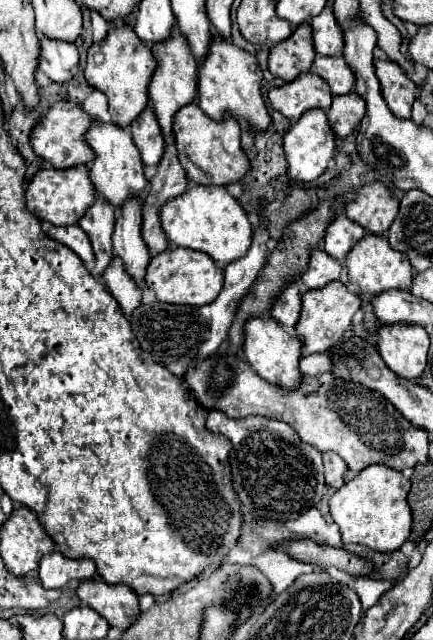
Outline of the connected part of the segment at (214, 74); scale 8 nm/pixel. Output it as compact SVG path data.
M215 34L213 42L209 44L209 54L205 54L205 62L199 64L197 76L199 76L197 78L199 106L209 118L223 120L223 112L229 112L229 114L235 112L257 130L267 130L271 126L271 116L261 98L263 72L261 72L255 56L251 56L243 48L239 48L239 46L231 44L229 40L221 38L219 34Z

